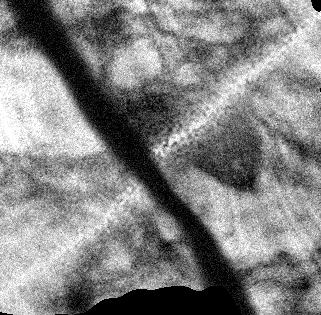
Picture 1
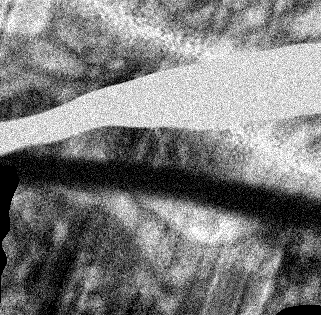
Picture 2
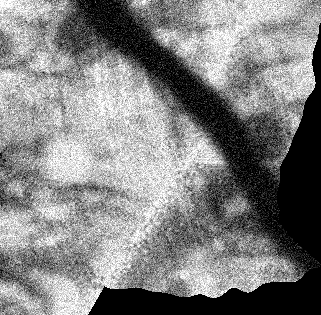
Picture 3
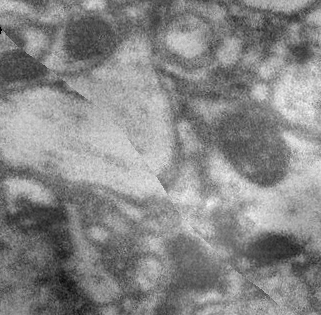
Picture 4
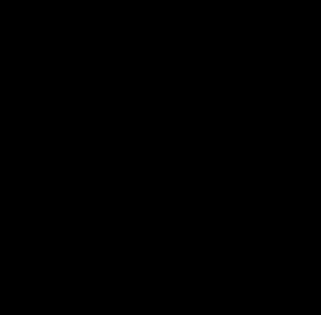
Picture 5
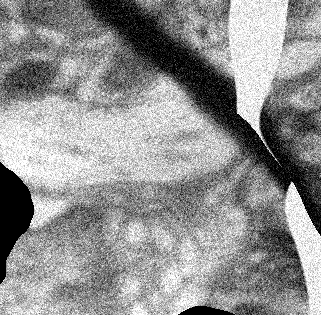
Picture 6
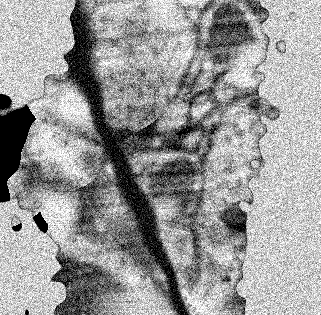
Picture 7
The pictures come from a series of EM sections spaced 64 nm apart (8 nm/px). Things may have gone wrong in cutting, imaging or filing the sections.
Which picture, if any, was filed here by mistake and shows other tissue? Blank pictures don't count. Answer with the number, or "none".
7

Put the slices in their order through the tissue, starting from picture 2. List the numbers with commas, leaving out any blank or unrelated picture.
2, 3, 4, 6, 1

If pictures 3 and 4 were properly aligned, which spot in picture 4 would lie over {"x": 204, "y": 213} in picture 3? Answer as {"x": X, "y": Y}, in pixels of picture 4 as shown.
{"x": 214, "y": 228}

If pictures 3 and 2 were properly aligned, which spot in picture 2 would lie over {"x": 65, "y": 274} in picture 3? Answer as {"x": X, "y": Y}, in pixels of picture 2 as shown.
{"x": 136, "y": 310}

